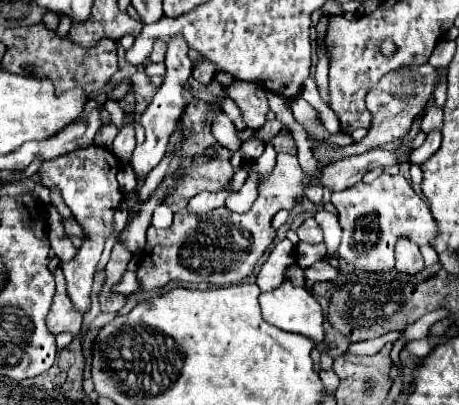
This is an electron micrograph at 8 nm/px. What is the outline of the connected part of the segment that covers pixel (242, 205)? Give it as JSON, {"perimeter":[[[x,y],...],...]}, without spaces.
{"perimeter":[[[249,177],[249,181],[243,185],[243,189],[239,189],[235,195],[231,195],[227,199],[225,207],[229,207],[235,213],[243,213],[253,205],[255,197],[257,197],[257,177]]]}

